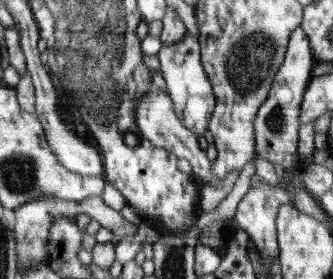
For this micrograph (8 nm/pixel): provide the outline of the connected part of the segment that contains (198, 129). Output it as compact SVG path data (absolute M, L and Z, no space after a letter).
M184 35L180 41L172 45L162 45L158 55L164 82L167 86L168 96L172 99L176 116L186 128L196 136L205 134L210 114L215 112L215 92L206 67L201 60L202 45L199 39L192 35Z

